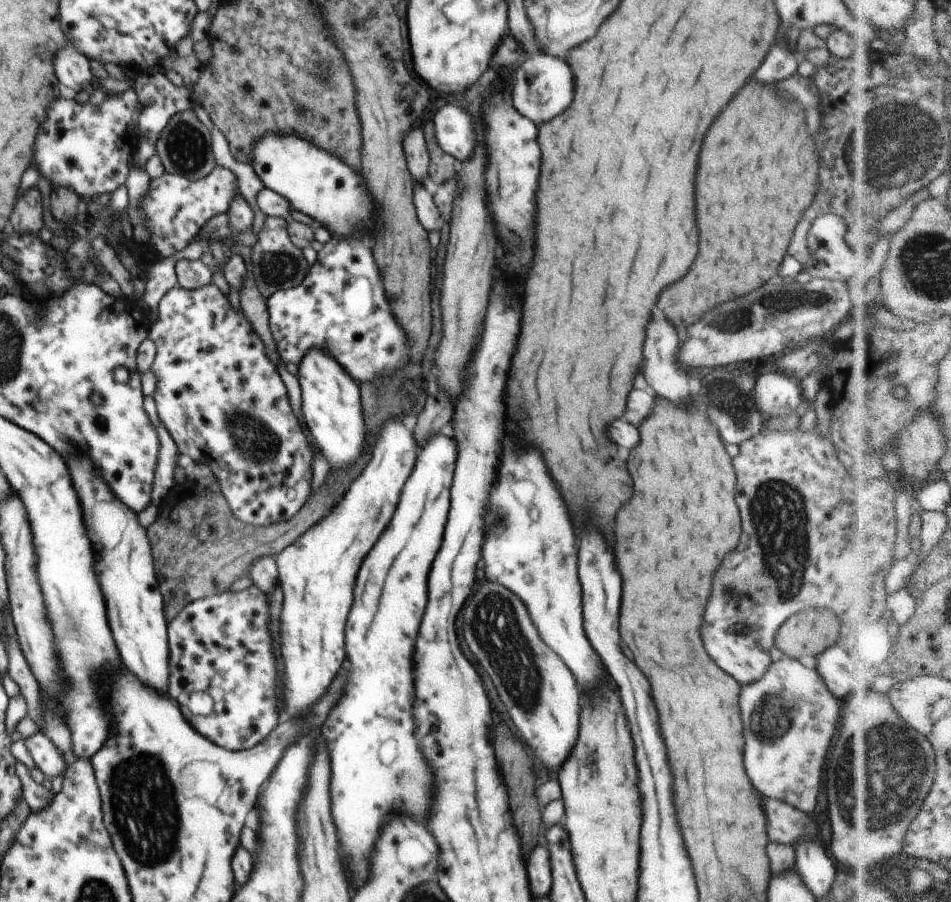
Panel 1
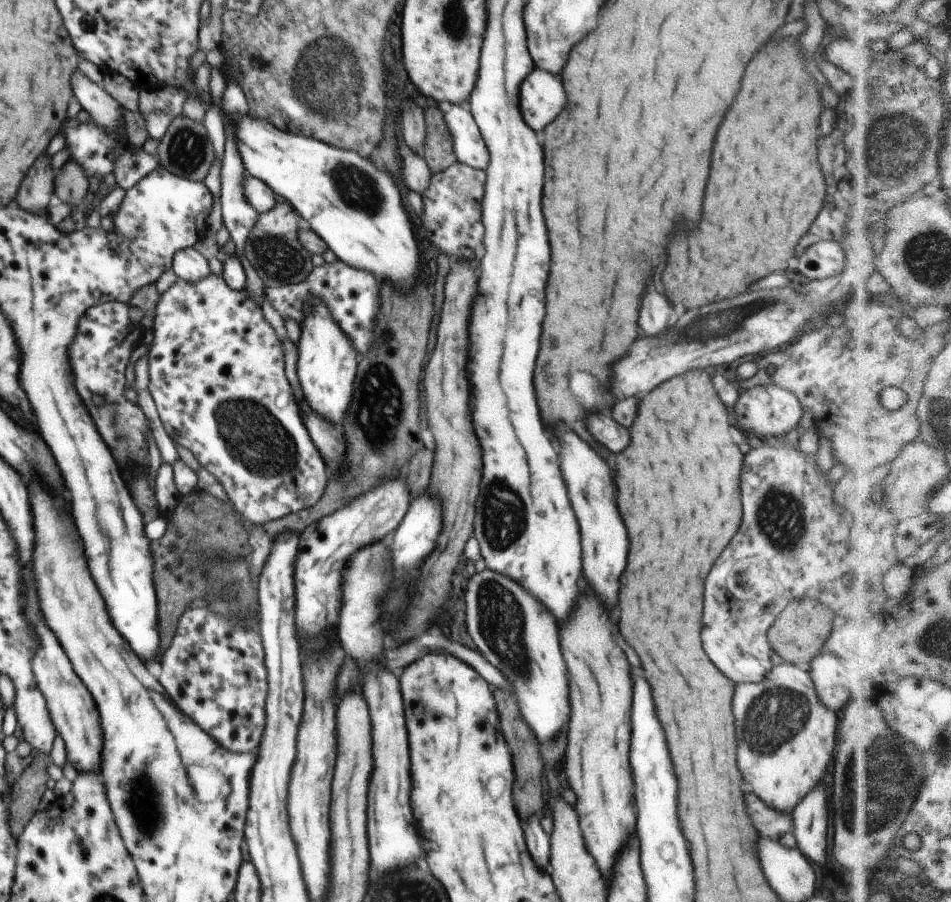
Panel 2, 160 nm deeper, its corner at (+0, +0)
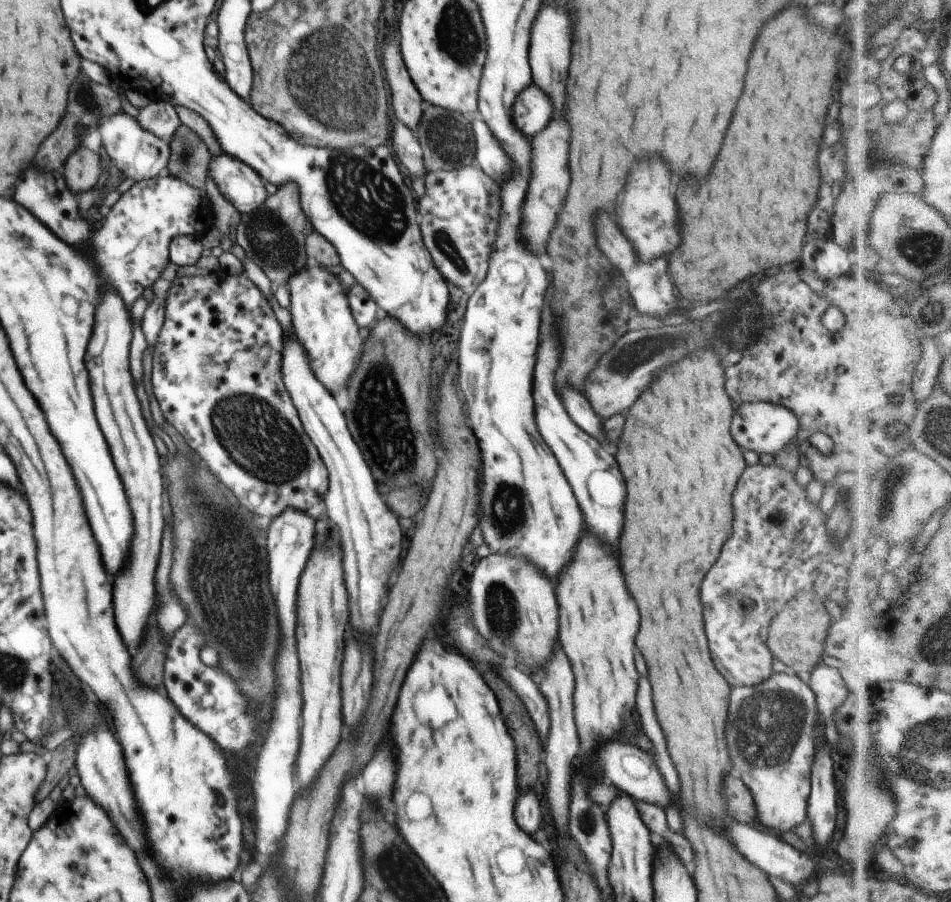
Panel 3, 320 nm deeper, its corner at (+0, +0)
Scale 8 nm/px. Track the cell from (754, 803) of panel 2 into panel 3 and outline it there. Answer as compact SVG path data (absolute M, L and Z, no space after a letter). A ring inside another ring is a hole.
M732 774L726 776L724 780L724 798L726 798L726 810L728 814L738 820L738 822L746 822L752 824L757 818L757 810L754 806L750 790L744 786L742 780L734 778Z

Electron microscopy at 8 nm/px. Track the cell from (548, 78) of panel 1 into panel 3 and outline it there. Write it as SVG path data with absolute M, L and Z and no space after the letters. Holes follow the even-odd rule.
M534 83L526 87L512 105L511 117L514 126L528 138L546 128L550 116L552 116L552 104L548 96Z

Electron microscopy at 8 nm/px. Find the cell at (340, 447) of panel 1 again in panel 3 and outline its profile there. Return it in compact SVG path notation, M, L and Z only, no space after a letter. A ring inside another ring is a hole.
M322 265L301 268L289 276L287 286L293 332L306 349L316 378L336 396L357 367L365 337L349 307L345 286L337 274Z

